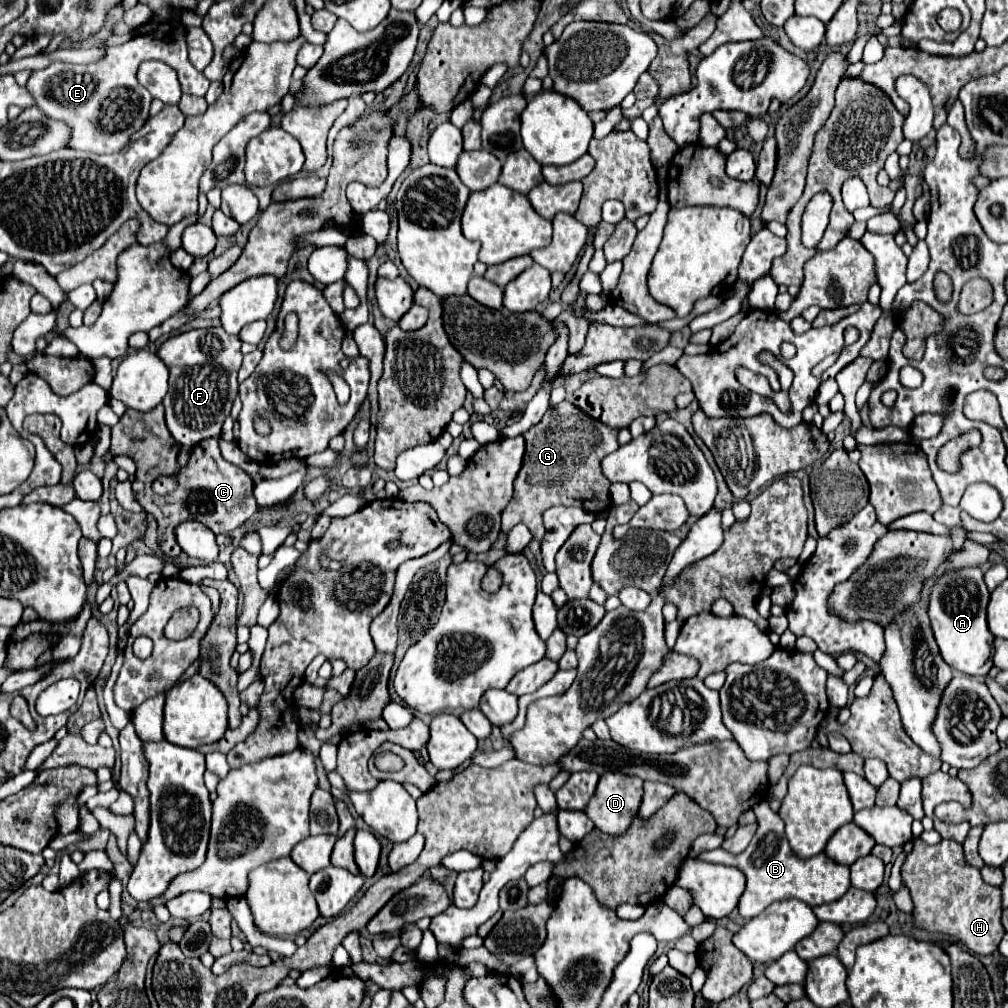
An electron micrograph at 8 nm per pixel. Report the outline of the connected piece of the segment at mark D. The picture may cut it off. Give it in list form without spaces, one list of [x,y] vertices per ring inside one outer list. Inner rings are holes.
[[[603,774],[599,778],[595,798],[591,798],[591,806],[587,806],[585,814],[601,832],[609,836],[621,836],[627,832],[633,818],[637,816],[641,796],[641,778],[623,774]]]

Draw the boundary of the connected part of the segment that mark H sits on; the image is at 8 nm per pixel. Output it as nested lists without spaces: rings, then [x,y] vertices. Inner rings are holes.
[[[915,840],[911,854],[901,868],[903,884],[911,890],[913,898],[913,924],[933,934],[945,934],[965,944],[975,954],[993,954],[1005,934],[1001,924],[1003,904],[1001,888],[983,882],[977,868],[969,866],[963,846],[955,840],[941,840],[935,846]]]

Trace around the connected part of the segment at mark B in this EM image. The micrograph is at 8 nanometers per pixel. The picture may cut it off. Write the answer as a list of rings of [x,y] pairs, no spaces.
[[[767,800],[755,804],[753,812],[757,816],[759,828],[757,828],[751,844],[745,848],[745,852],[741,852],[737,856],[729,854],[729,866],[739,868],[747,876],[747,888],[739,900],[739,914],[743,918],[755,918],[773,902],[789,900],[789,898],[803,900],[811,908],[819,906],[819,904],[829,904],[829,902],[839,900],[851,888],[849,866],[837,864],[825,852],[821,852],[809,860],[801,860],[793,854],[793,850],[789,848],[789,842],[785,838],[785,824],[783,824],[781,816],[769,808]]]

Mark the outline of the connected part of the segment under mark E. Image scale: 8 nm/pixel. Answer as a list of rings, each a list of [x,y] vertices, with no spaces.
[[[164,22],[153,34],[135,36],[133,40],[109,48],[99,64],[65,64],[51,62],[43,70],[33,70],[27,88],[35,106],[49,118],[69,126],[71,138],[67,148],[87,150],[95,154],[113,154],[123,150],[131,136],[147,122],[151,94],[137,82],[135,74],[143,60],[163,60],[177,72],[183,93],[205,96],[209,80],[187,58],[185,26],[179,22]]]

